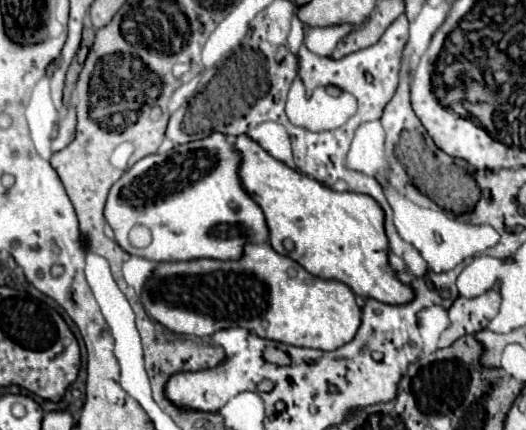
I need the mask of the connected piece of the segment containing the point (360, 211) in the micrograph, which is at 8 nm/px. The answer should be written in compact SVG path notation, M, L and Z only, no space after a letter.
M246 135L236 137L232 145L240 151L238 175L242 187L264 211L268 239L276 253L290 257L316 277L342 281L364 299L378 299L392 305L412 299L412 289L400 283L388 265L384 213L372 197L350 191L336 193L316 179L276 161Z

